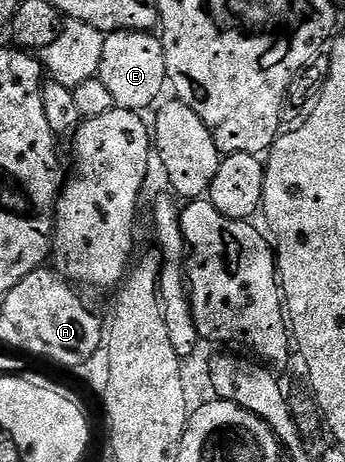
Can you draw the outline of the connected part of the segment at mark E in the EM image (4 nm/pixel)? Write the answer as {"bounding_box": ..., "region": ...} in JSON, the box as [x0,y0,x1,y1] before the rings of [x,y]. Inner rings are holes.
{"bounding_box":[99,30,168,112],"region":[[[145,30],[110,31],[105,37],[99,79],[105,88],[109,88],[118,109],[143,112],[146,106],[154,107],[160,101],[159,93],[163,86],[165,90],[168,85],[162,41],[154,33]]]}

